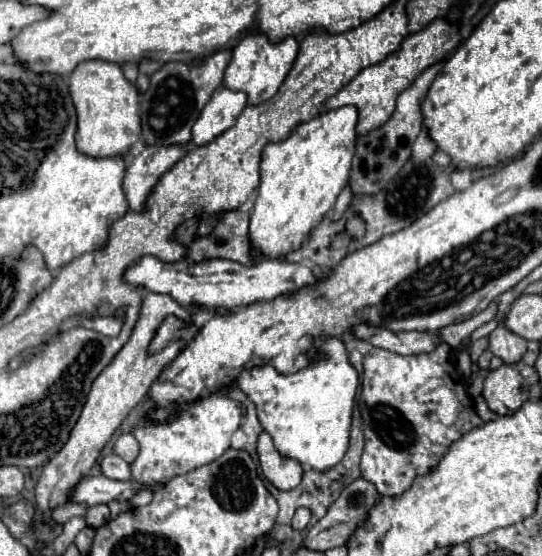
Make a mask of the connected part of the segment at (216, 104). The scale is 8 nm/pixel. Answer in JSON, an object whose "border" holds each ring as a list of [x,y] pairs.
{"border":[[[219,87],[209,99],[209,103],[203,107],[199,119],[195,121],[191,141],[195,145],[205,145],[213,141],[217,135],[235,125],[245,105],[247,105],[247,93]]]}

